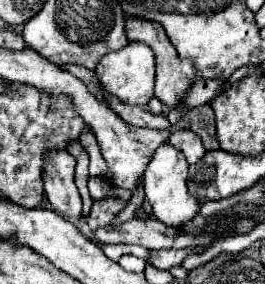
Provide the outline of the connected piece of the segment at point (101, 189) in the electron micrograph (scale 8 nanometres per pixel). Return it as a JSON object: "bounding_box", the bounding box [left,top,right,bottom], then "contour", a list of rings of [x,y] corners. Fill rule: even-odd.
{"bounding_box":[88,177,110,200],"contour":[[[90,177],[88,189],[93,200],[105,199],[109,195],[110,184],[103,177]]]}

